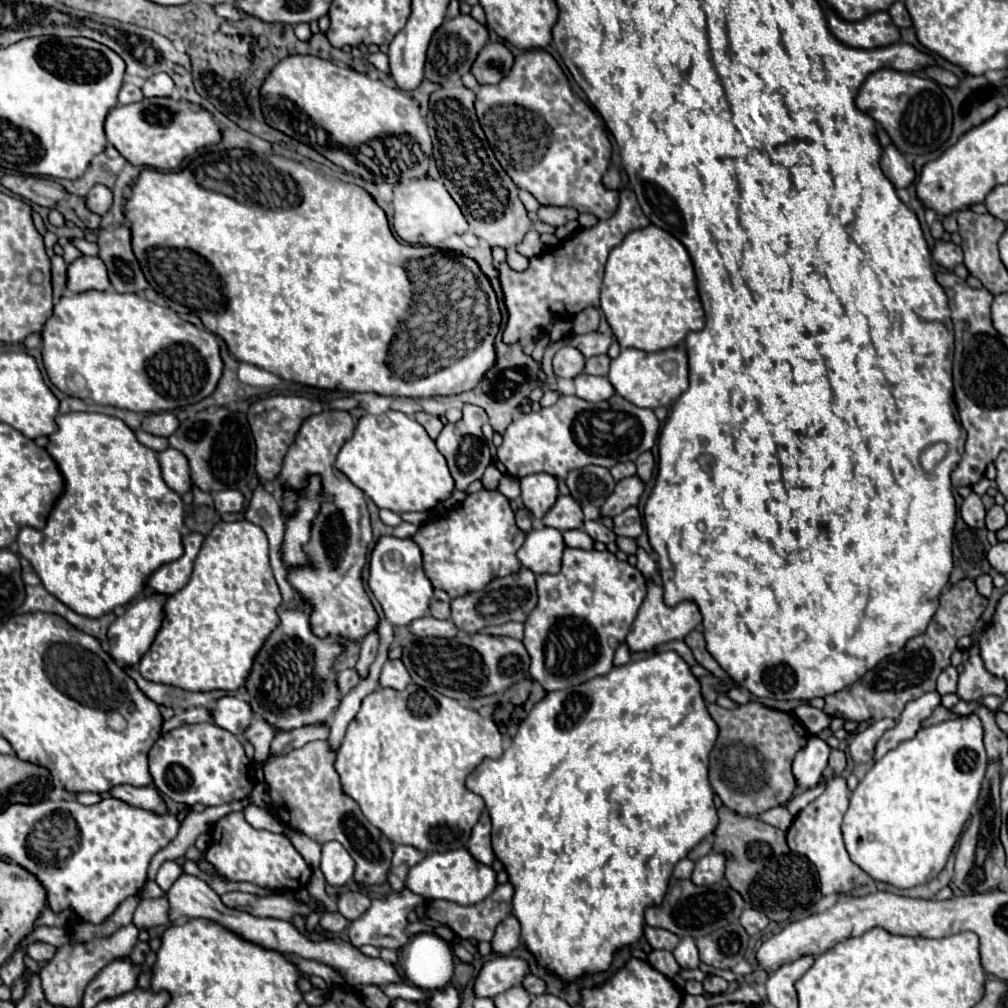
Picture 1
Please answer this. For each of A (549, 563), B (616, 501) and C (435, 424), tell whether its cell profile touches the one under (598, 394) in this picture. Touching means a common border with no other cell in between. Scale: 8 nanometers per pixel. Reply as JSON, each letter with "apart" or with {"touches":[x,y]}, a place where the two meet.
{"A":"apart","B":"apart","C":"apart"}

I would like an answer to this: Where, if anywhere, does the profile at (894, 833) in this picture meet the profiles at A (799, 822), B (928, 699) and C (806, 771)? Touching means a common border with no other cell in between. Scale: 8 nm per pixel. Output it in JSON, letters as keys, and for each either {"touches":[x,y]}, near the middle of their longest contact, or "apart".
{"A":{"touches":[844,843]},"B":{"touches":[897,745]},"C":"apart"}

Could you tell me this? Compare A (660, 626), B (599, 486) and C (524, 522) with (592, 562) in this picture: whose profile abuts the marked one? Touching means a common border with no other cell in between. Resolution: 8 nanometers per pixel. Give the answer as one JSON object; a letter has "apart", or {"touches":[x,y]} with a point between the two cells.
{"A":{"touches":[637,612]},"B":"apart","C":"apart"}

